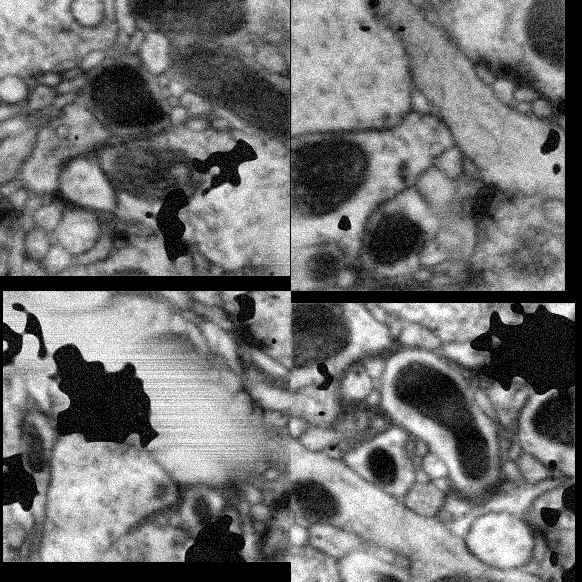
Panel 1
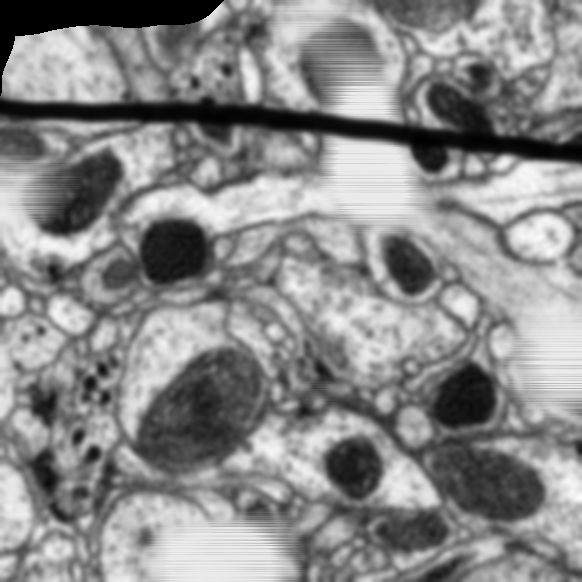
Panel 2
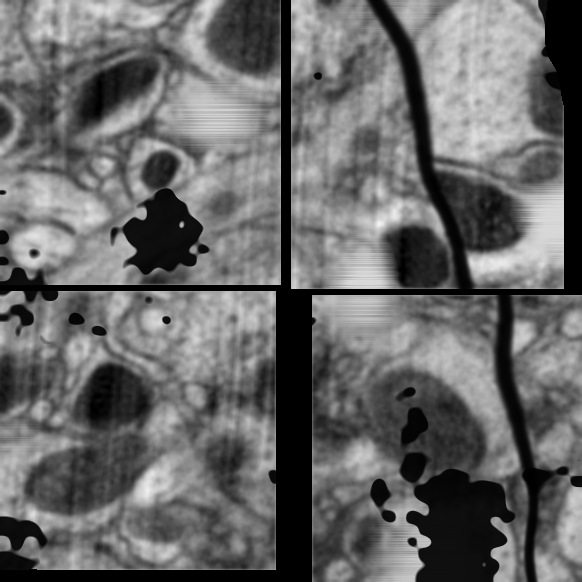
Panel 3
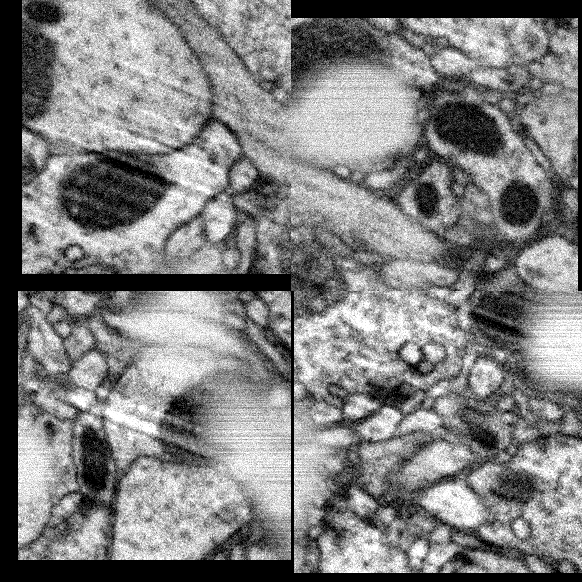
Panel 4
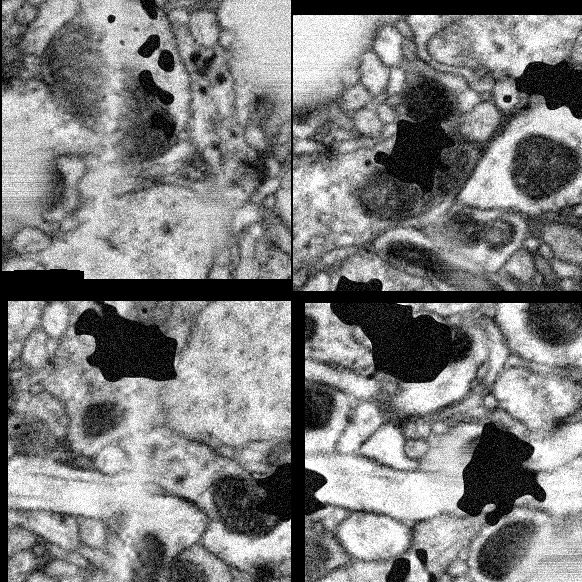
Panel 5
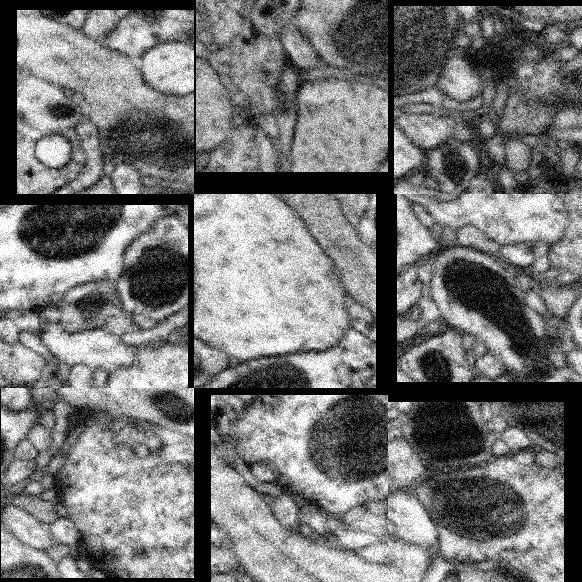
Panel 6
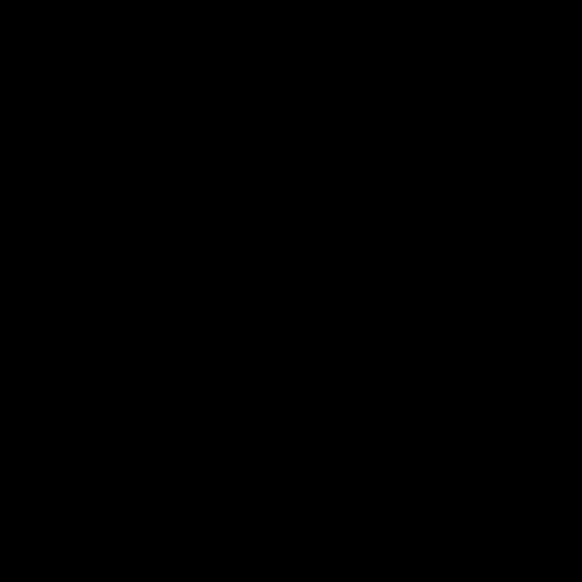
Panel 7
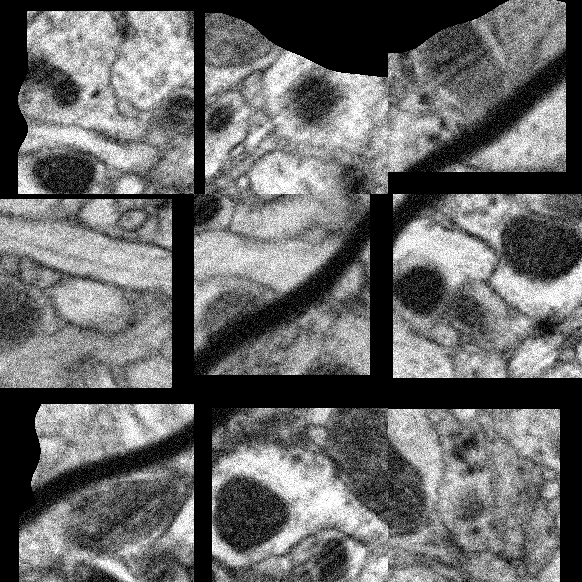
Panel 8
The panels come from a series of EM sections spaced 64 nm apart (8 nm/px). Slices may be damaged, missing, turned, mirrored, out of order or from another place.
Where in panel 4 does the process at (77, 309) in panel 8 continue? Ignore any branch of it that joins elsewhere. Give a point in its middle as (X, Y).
(552, 264)

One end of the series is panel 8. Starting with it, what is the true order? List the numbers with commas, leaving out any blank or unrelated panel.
8, 5, 2, 3, 6, 1, 4

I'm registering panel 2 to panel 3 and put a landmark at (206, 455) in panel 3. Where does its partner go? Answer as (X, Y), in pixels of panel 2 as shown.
(372, 464)

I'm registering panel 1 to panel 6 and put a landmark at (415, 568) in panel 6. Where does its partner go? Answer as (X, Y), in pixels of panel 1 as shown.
(88, 230)

